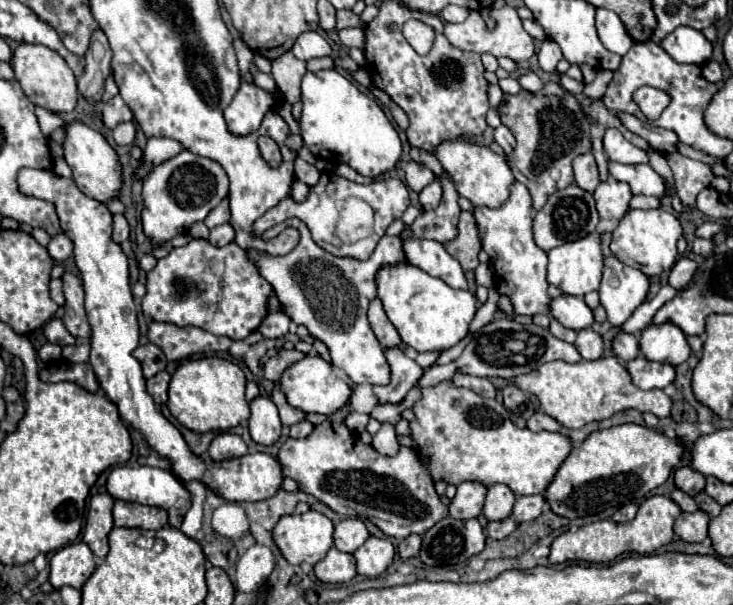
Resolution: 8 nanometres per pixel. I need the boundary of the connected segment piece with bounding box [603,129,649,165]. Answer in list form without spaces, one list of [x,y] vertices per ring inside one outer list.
[[[607,129],[605,133],[605,153],[611,161],[617,163],[647,163],[649,157],[647,153],[643,153],[643,149],[635,147],[633,143],[629,143],[619,129]]]

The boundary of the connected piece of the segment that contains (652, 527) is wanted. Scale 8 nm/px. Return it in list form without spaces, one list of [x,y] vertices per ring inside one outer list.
[[[655,495],[649,497],[637,511],[635,519],[629,523],[615,523],[615,521],[597,521],[579,527],[577,531],[565,531],[551,543],[551,563],[565,563],[565,561],[589,561],[589,563],[609,563],[623,553],[653,553],[663,545],[673,541],[673,523],[679,517],[681,509],[671,501],[671,497]]]

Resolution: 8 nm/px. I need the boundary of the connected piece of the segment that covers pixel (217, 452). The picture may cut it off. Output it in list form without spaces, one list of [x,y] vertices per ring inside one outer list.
[[[233,433],[217,435],[209,445],[209,457],[213,461],[227,461],[231,457],[241,457],[241,455],[247,455],[247,445],[239,435]]]

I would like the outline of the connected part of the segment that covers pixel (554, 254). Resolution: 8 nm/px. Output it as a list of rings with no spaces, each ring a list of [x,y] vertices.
[[[589,233],[583,239],[563,243],[561,247],[551,249],[547,265],[547,281],[569,295],[587,295],[589,291],[599,289],[601,273],[603,273],[603,251],[601,251],[601,235]]]

